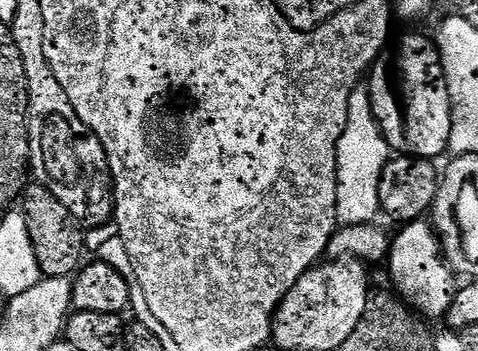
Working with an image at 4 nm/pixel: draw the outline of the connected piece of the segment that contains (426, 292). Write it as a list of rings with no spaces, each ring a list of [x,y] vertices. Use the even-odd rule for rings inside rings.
[[[421,219],[405,224],[401,229],[404,230],[397,237],[391,238],[386,258],[388,273],[392,276],[391,288],[399,294],[405,305],[421,318],[447,318],[452,300],[458,292],[458,284],[456,285],[457,278],[453,270],[446,264],[445,254],[433,226],[427,220]]]

